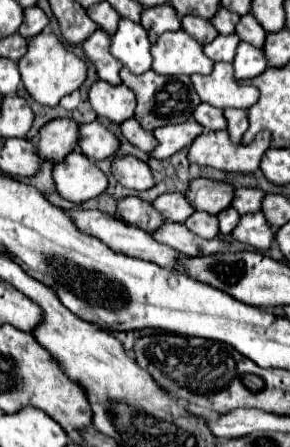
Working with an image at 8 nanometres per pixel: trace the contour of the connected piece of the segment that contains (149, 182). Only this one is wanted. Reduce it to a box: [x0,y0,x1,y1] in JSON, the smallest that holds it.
[113,155,155,191]

